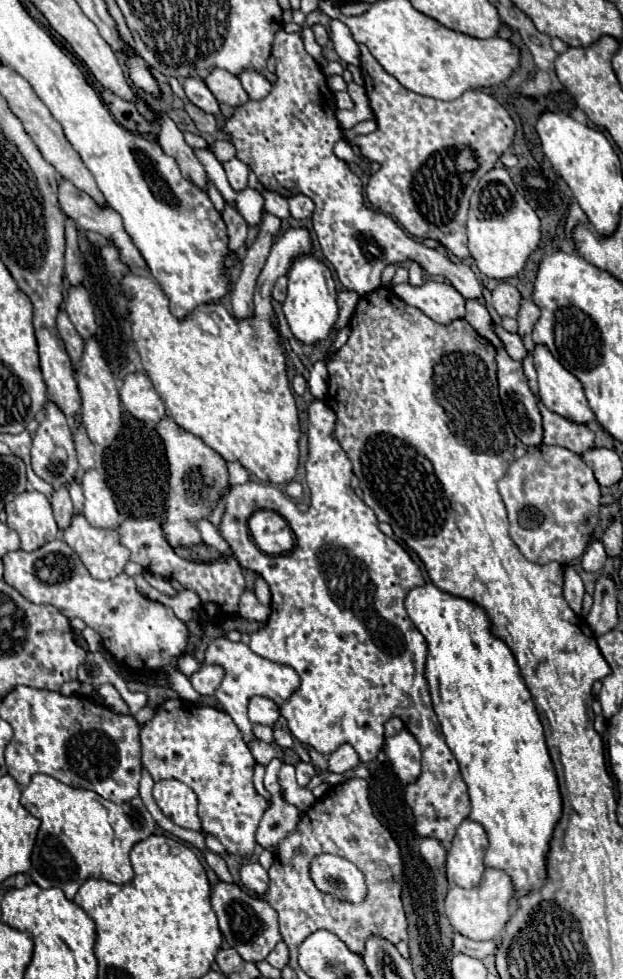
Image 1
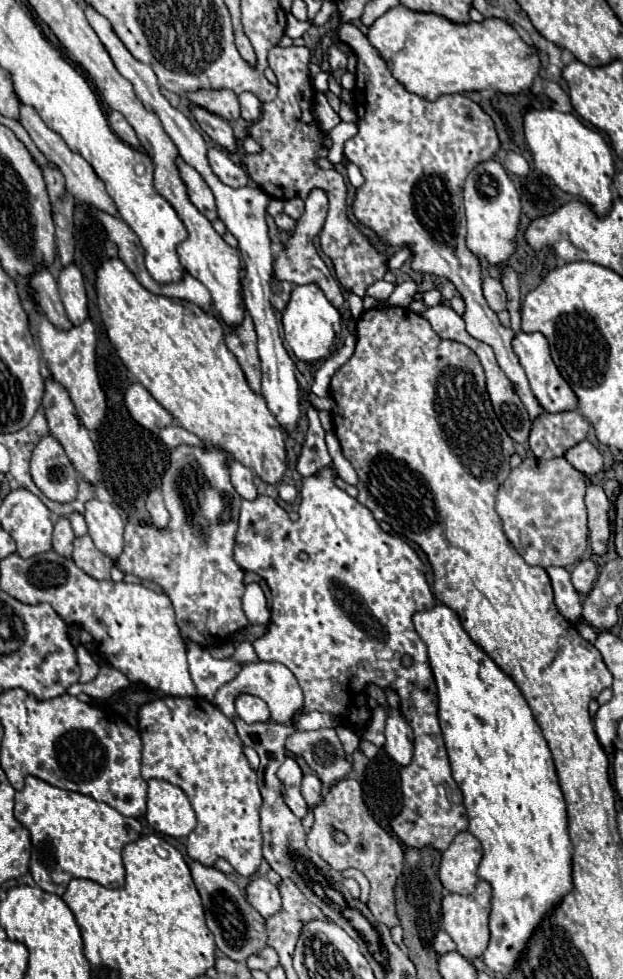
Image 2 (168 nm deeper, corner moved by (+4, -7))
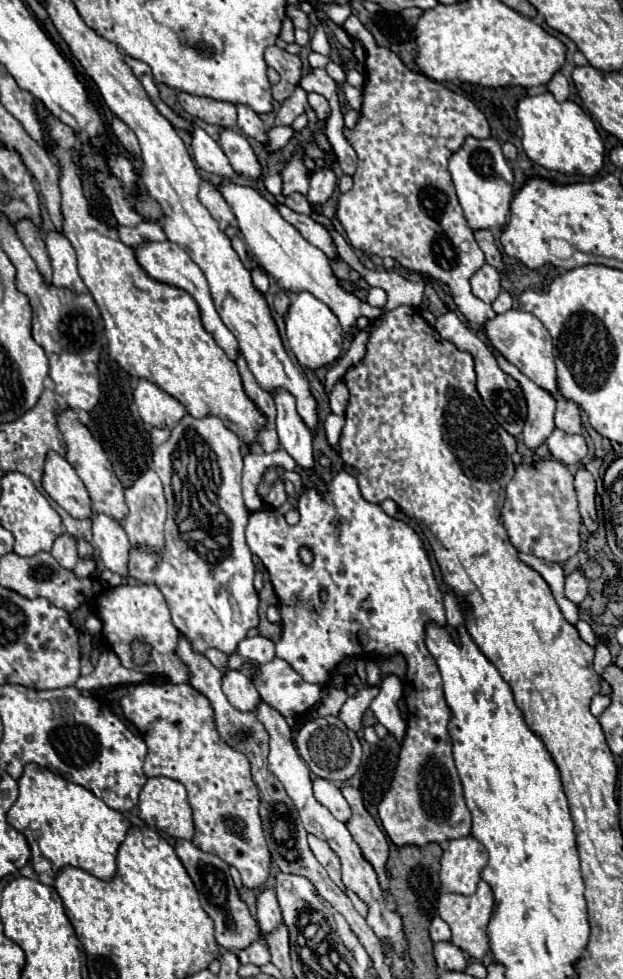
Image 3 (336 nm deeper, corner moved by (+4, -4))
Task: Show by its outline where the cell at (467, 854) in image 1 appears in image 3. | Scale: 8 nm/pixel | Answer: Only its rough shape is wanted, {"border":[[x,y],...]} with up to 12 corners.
{"border":[[473,836],[451,840],[441,856],[443,888],[473,894],[487,850]]}

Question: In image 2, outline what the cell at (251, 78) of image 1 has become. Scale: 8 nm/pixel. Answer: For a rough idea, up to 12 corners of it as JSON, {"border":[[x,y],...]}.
{"border":[[241,93],[241,117],[257,121],[261,101],[253,93]]}

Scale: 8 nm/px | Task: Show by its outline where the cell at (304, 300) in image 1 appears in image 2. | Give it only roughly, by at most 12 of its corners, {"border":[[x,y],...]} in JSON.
{"border":[[315,283],[283,311],[285,341],[305,363],[327,359],[341,315]]}

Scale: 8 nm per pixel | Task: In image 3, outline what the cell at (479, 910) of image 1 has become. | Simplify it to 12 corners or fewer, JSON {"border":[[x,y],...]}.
{"border":[[493,892],[441,894],[437,912],[457,948],[475,960],[489,954]]}

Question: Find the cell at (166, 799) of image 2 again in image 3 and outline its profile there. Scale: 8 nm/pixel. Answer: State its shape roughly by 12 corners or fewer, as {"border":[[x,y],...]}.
{"border":[[149,778],[139,818],[173,838],[193,838],[185,786]]}

